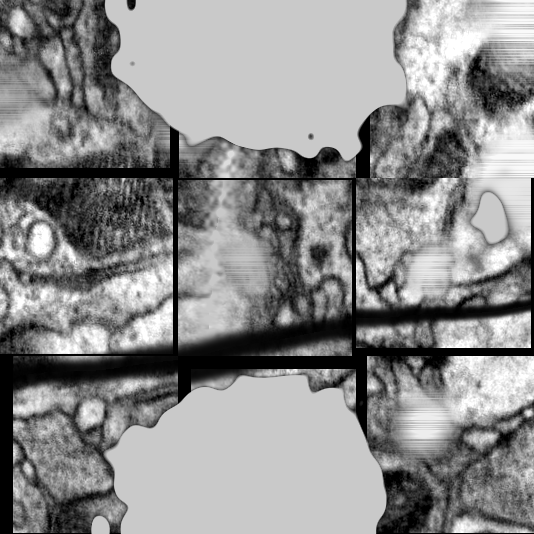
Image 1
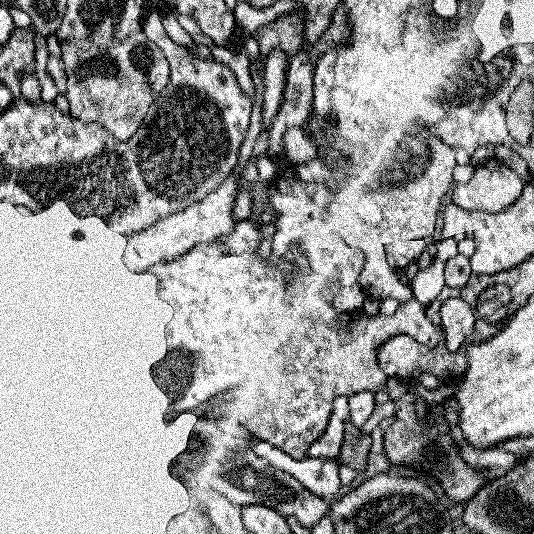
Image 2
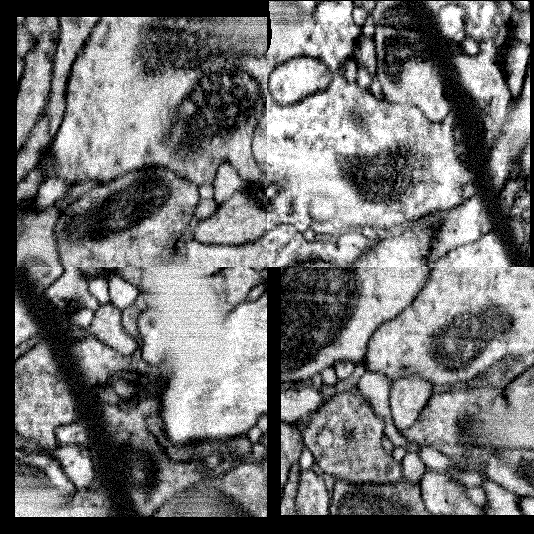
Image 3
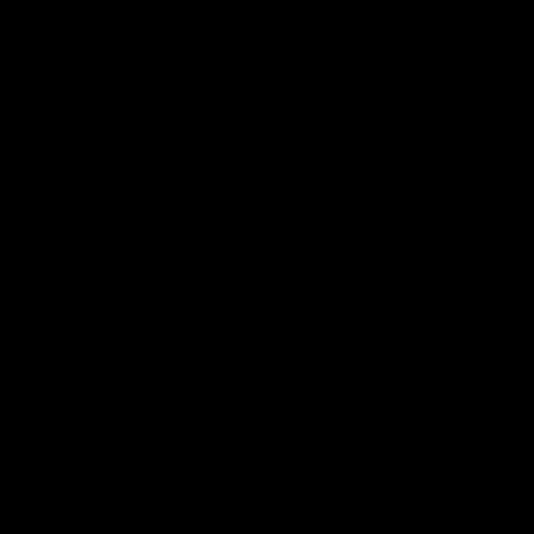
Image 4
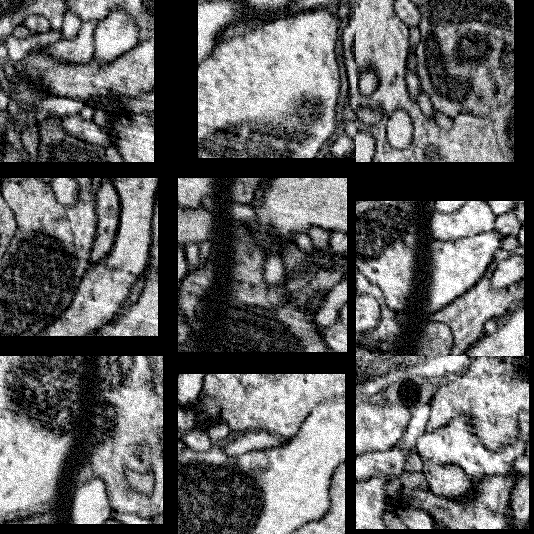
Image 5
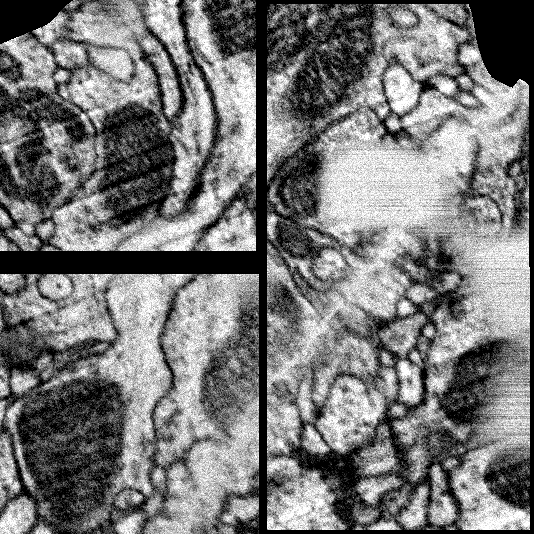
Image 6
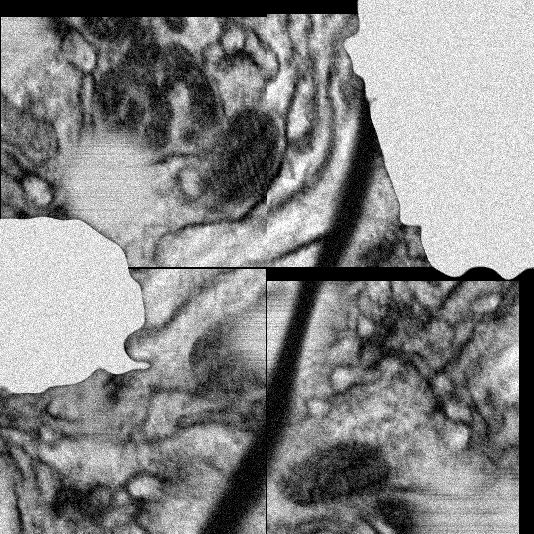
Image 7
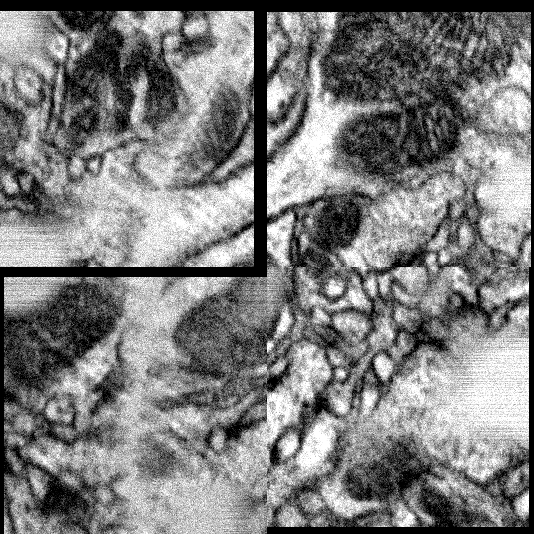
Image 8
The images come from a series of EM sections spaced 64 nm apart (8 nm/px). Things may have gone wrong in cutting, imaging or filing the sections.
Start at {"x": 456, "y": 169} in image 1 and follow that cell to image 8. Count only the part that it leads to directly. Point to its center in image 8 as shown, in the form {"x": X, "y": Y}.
{"x": 376, "y": 239}

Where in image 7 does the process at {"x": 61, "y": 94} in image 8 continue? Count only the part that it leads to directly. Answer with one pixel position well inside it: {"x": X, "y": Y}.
{"x": 89, "y": 90}

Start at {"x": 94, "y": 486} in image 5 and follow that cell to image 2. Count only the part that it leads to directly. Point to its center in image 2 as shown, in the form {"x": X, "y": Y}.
{"x": 484, "y": 153}

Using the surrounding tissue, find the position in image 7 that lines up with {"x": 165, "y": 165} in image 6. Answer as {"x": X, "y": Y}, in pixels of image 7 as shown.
{"x": 267, "y": 176}

